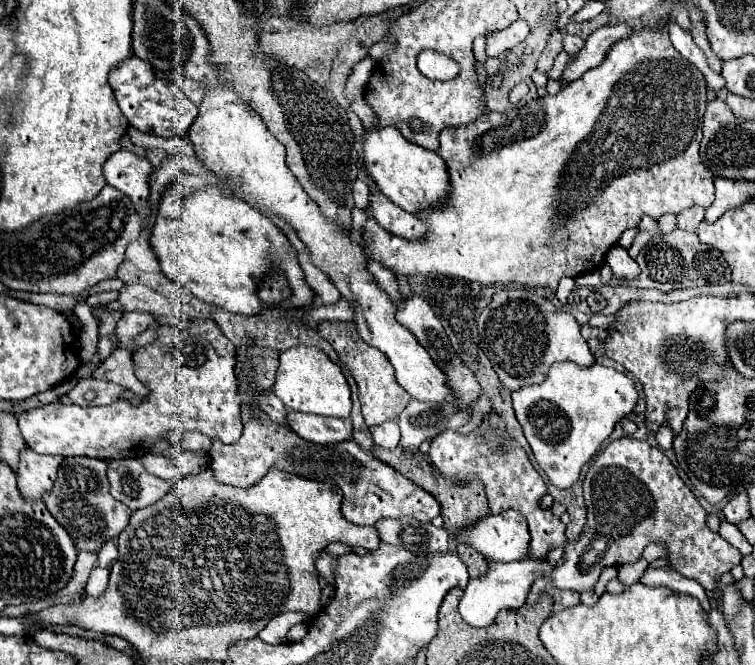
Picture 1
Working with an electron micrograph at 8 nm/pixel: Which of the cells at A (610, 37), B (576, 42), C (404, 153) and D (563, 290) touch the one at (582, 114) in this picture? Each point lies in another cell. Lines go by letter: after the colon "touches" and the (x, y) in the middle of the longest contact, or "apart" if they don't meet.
A: touches (602, 59)
B: apart
C: touches (448, 184)
D: touches (560, 279)

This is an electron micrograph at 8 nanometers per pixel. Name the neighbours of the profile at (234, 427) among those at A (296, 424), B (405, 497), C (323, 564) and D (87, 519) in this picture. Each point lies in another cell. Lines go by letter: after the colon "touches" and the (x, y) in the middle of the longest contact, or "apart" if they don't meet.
A: apart
B: touches (241, 432)
C: apart
D: touches (86, 456)

